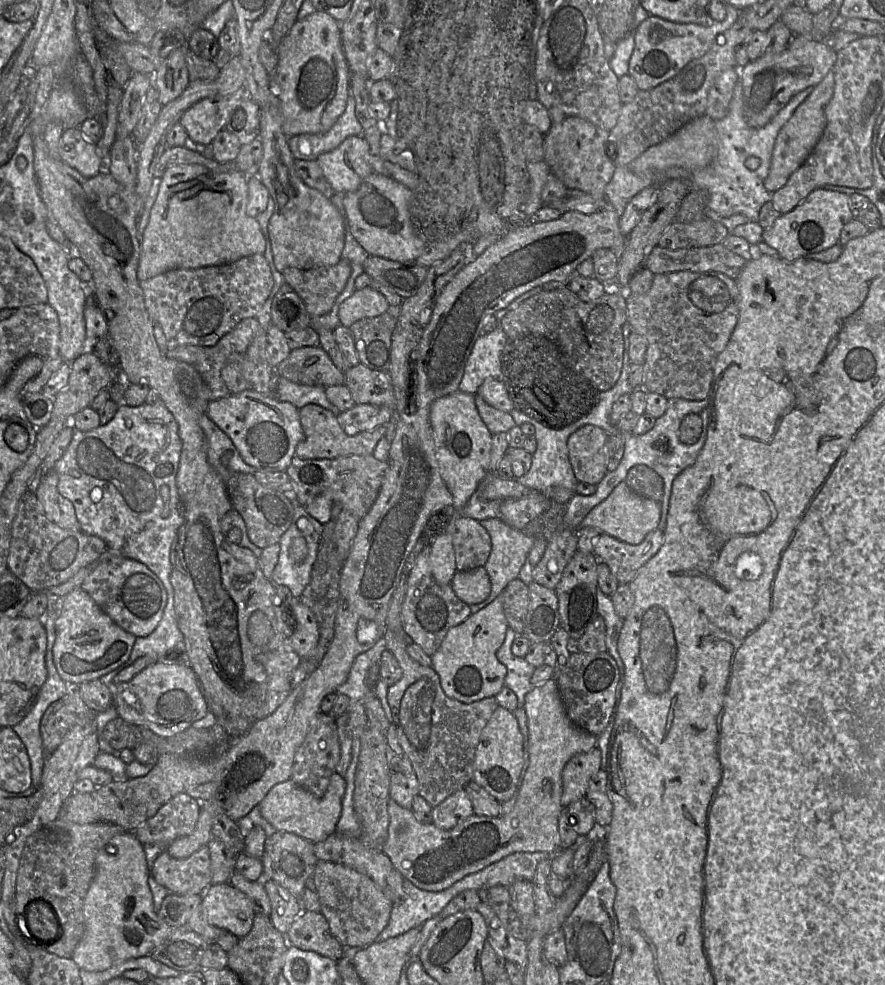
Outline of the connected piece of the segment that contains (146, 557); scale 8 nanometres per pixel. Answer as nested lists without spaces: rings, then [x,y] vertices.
[[[160,399],[153,405],[130,407],[120,404],[115,416],[107,424],[89,431],[74,430],[67,450],[53,467],[58,477],[58,492],[73,505],[81,532],[101,538],[106,543],[107,550],[116,551],[144,564],[161,580],[167,593],[167,604],[159,624],[149,635],[136,637],[129,659],[122,664],[124,667],[121,669],[143,656],[150,656],[155,660],[177,661],[183,652],[183,635],[177,625],[174,591],[170,581],[171,545],[183,523],[176,485],[181,450],[178,424]]]

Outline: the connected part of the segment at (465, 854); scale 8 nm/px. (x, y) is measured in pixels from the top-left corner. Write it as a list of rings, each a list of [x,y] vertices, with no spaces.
[[[556,680],[535,685],[526,695],[523,706],[527,715],[529,732],[529,766],[525,772],[517,800],[511,811],[505,815],[484,816],[472,814],[449,830],[443,830],[433,823],[419,822],[411,809],[406,809],[390,798],[388,802],[388,837],[379,848],[388,856],[402,876],[420,889],[441,891],[468,874],[477,872],[517,851],[555,853],[561,848],[558,831],[559,816],[564,808],[561,804],[562,770],[574,755],[588,752],[597,745],[598,736],[575,726],[568,718]]]

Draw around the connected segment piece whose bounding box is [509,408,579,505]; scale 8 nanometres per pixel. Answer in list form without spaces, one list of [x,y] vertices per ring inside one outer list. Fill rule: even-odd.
[[[515,408],[509,412],[516,425],[529,423],[535,428],[537,440],[536,451],[532,454],[532,462],[529,471],[517,478],[517,482],[530,489],[544,493],[553,504],[565,505],[576,493],[575,489],[579,481],[576,479],[569,461],[568,439],[578,430],[578,421],[563,428],[562,430],[551,430],[541,425],[527,415],[518,412]]]

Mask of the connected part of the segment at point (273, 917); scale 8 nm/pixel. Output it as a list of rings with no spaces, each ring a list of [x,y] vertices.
[[[263,879],[262,884],[271,903],[269,919],[273,927],[285,935],[294,920],[304,911],[300,899],[271,879]]]

